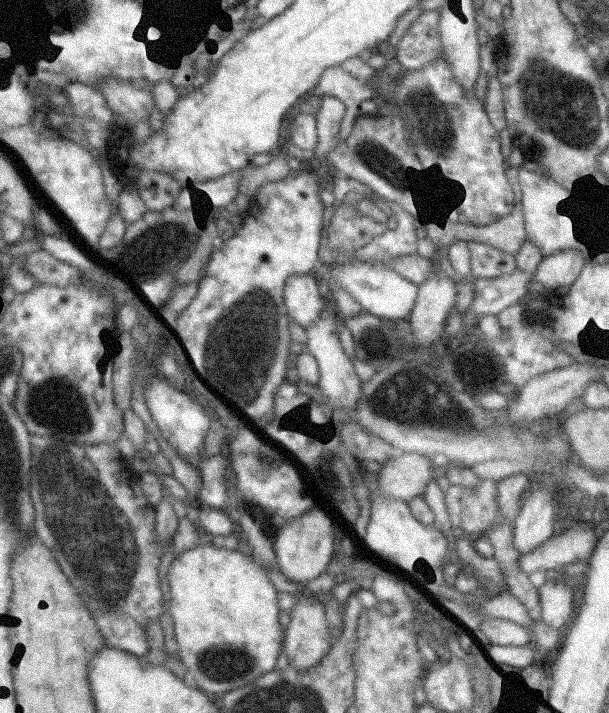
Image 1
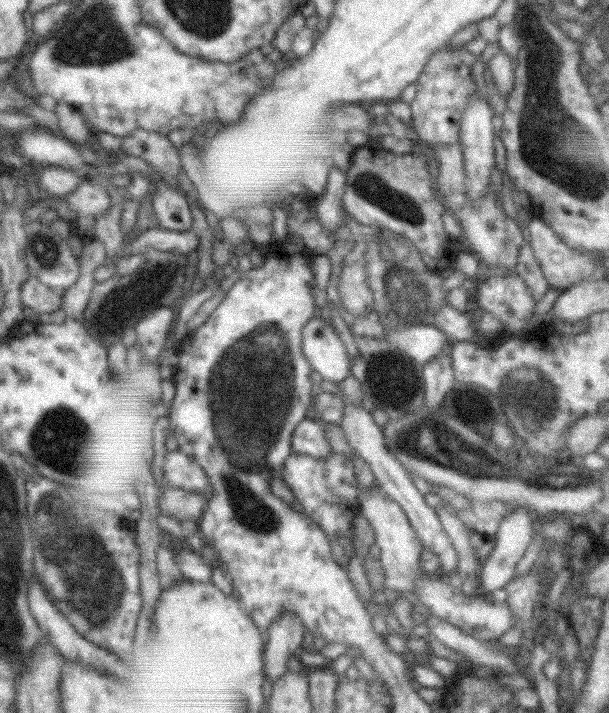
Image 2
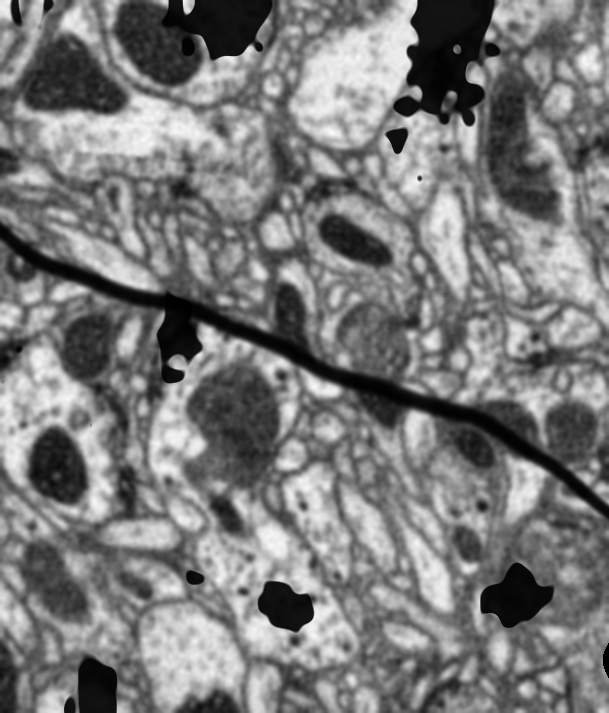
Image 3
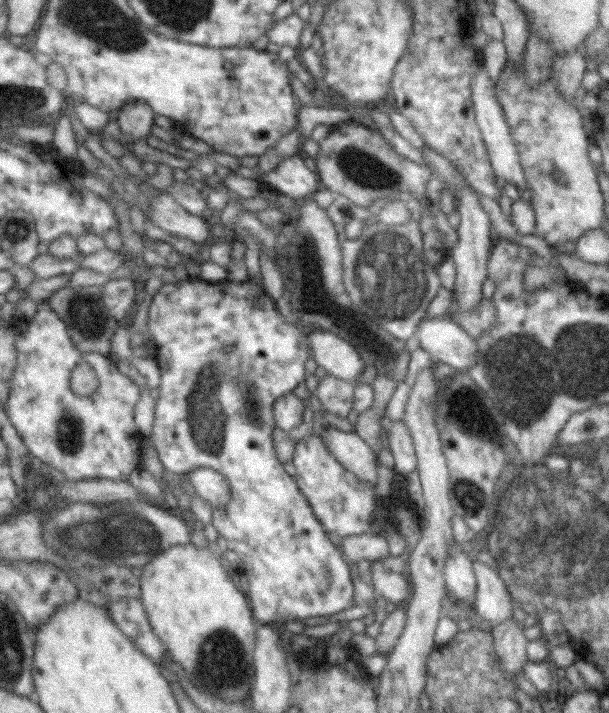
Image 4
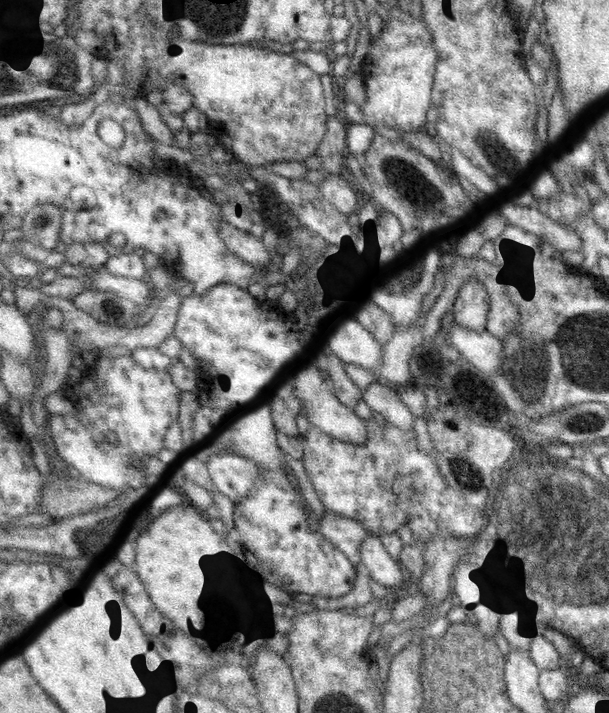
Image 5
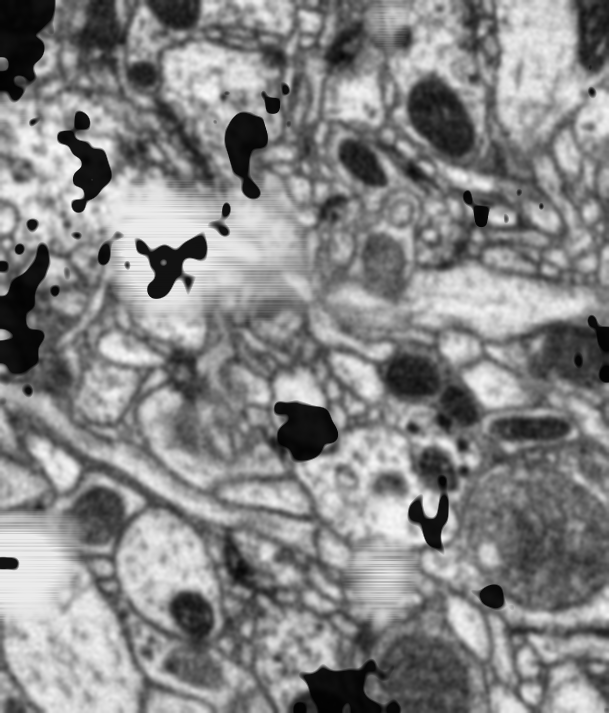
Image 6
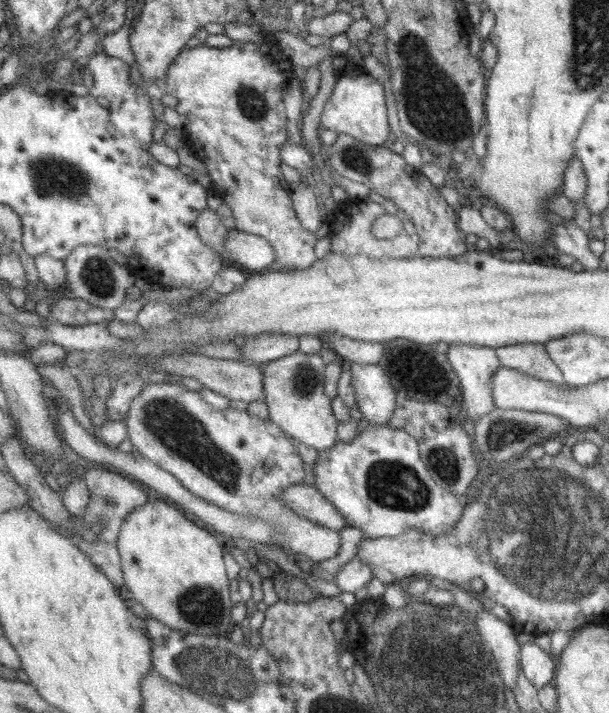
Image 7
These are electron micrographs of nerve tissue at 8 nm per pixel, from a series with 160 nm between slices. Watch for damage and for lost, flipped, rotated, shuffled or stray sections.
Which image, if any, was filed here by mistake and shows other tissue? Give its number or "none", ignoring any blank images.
none

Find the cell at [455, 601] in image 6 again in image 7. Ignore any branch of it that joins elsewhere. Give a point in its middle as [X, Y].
[498, 635]

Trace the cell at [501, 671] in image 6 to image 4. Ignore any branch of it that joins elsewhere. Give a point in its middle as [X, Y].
[492, 603]

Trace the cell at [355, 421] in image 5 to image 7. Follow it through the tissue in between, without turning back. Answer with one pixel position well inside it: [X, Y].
[295, 387]

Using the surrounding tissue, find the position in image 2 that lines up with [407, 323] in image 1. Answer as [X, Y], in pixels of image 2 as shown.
[421, 361]

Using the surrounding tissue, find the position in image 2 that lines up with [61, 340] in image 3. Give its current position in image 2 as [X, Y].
[76, 317]

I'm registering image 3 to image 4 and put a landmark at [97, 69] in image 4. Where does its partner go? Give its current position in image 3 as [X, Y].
[81, 128]

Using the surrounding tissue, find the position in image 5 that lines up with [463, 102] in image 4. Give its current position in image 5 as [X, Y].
[509, 122]

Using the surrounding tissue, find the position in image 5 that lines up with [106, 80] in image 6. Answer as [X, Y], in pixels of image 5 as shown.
[145, 86]

